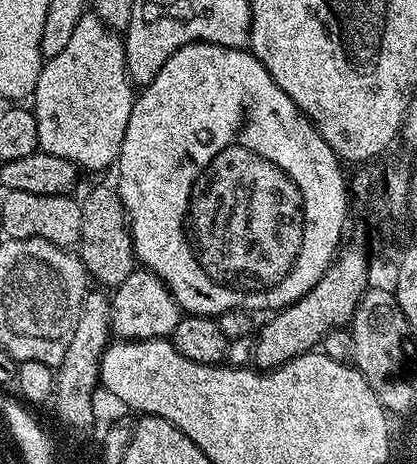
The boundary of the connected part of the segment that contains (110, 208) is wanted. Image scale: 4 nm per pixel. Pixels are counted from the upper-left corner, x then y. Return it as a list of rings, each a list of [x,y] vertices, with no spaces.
[[[113,185],[98,186],[87,198],[81,199],[82,215],[80,216],[80,240],[76,253],[86,266],[87,275],[94,278],[99,287],[116,288],[132,276],[136,269],[134,257],[134,241],[130,235],[130,224],[126,209],[117,189]]]

